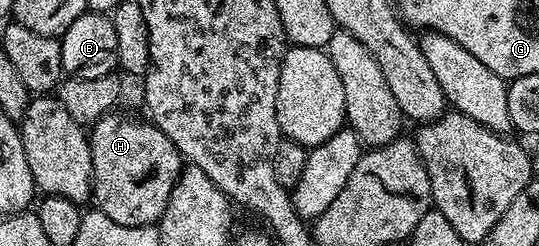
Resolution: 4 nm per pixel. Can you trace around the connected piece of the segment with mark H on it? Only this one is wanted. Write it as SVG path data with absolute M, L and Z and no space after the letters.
M109 111L91 126L88 138L95 208L122 227L155 226L180 178L180 152L160 128L144 121L123 117L120 111Z

